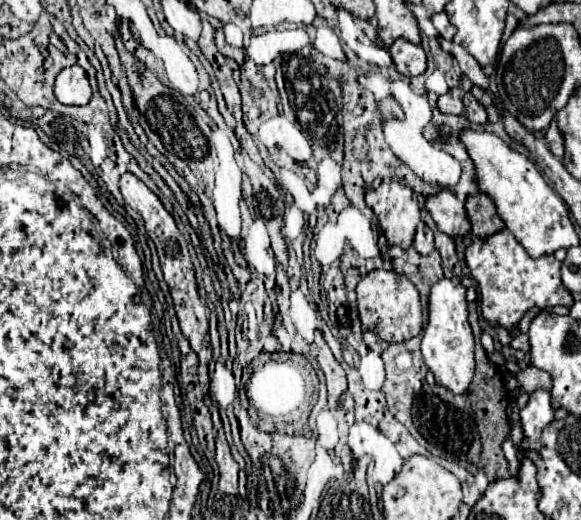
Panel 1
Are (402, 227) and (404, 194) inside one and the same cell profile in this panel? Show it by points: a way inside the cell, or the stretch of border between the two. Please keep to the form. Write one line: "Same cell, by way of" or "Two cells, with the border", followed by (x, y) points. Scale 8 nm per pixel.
Same cell, by way of (395, 222)

